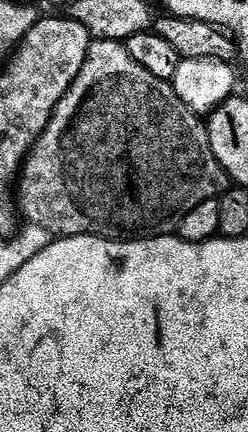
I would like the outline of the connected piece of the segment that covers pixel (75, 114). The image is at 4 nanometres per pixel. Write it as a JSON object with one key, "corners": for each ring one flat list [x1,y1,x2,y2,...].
{"corners":[[95,40,86,56,84,67,80,75,72,83,72,87,60,99,48,127,40,135,32,151,26,156,25,166,18,178,16,186,16,200,23,218,26,217,34,225,54,233,55,238,64,237,108,237,111,239,142,239,147,235,159,232,161,225,166,225,170,220,181,218,190,213,194,208,200,207,205,201,213,201,227,193,232,187,230,176,220,167,216,155,212,151,210,130,200,122,199,114,192,112,176,95,173,84,156,79,156,75,149,73,144,66,136,60,133,52,126,50,127,46,120,41]]}

